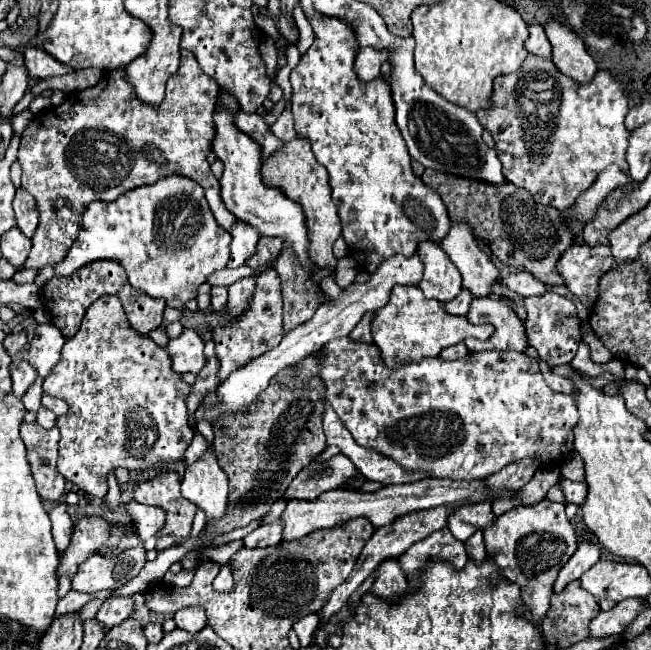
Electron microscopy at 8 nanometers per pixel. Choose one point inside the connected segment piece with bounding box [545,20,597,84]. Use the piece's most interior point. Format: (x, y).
(569, 54)

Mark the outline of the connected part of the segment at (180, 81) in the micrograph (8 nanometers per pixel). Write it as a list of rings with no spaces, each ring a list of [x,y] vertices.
[[[183,48],[179,70],[167,80],[165,98],[155,108],[145,102],[139,102],[131,84],[127,82],[127,72],[123,68],[117,68],[107,72],[107,86],[97,84],[87,90],[87,106],[79,104],[77,100],[67,100],[65,104],[55,106],[49,112],[43,112],[41,118],[33,118],[23,130],[19,146],[19,164],[23,170],[21,188],[25,188],[37,200],[39,210],[39,228],[31,240],[33,248],[25,268],[39,270],[47,264],[61,262],[63,256],[67,256],[71,244],[77,240],[81,230],[81,216],[93,200],[113,202],[127,190],[139,188],[143,184],[153,184],[159,178],[171,174],[181,174],[199,182],[205,190],[205,198],[215,220],[219,220],[225,230],[231,230],[235,216],[231,216],[231,212],[223,208],[223,200],[219,196],[219,180],[211,174],[207,162],[207,154],[211,152],[213,140],[211,116],[217,104],[217,94],[219,84],[199,68],[195,54]]]

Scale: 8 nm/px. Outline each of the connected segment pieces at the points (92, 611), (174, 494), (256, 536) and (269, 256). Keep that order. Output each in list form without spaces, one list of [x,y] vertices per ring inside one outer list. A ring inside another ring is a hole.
[[[93,598],[93,602],[87,602],[81,610],[81,619],[89,620],[95,618],[95,614],[97,614],[101,604],[103,604],[103,600],[99,600],[99,598]]]
[[[163,470],[159,472],[159,476],[151,480],[135,482],[133,488],[133,498],[139,504],[149,504],[165,510],[167,520],[157,536],[171,534],[175,542],[183,542],[189,538],[193,516],[197,512],[197,506],[181,496],[179,486],[181,486],[179,472]]]
[[[279,518],[273,524],[263,524],[257,530],[253,530],[245,538],[245,546],[247,548],[267,548],[267,546],[279,544],[281,540],[283,540],[283,522]]]
[[[261,236],[255,254],[251,256],[251,260],[249,260],[247,264],[253,266],[253,268],[263,266],[265,262],[275,264],[275,260],[277,260],[277,256],[279,256],[279,252],[281,252],[281,244],[283,244],[281,238],[265,238],[265,236]]]

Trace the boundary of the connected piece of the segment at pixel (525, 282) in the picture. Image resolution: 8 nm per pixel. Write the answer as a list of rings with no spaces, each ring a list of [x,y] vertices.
[[[525,270],[509,274],[501,284],[505,288],[525,296],[525,298],[529,298],[529,296],[543,296],[547,292],[547,288],[531,272],[525,272]]]

